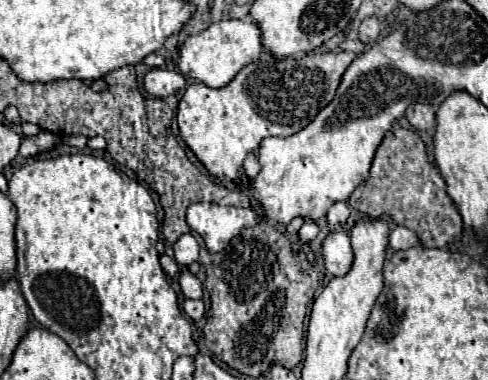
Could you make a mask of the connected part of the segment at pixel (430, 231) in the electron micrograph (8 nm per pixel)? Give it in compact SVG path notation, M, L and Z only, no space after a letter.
M394 122L392 130L386 132L382 144L378 146L370 178L352 192L348 204L372 218L390 214L396 224L414 230L426 248L446 248L460 240L462 234L460 212L454 200L446 194L442 176L428 160L422 138L414 130L402 128L398 122Z

